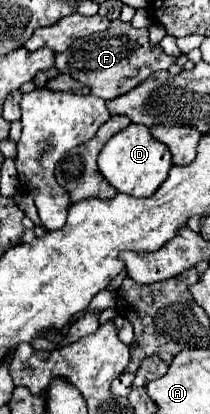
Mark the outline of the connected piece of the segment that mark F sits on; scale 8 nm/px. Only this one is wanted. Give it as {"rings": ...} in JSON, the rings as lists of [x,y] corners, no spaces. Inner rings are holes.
{"rings":[[[112,20],[110,26],[104,32],[90,34],[86,38],[76,40],[68,50],[56,54],[54,66],[70,74],[74,80],[90,88],[90,94],[100,96],[104,100],[114,100],[132,88],[136,88],[140,82],[144,82],[152,72],[168,70],[174,64],[176,58],[166,56],[162,48],[152,48],[148,44],[148,30],[136,30],[128,22]]]}

